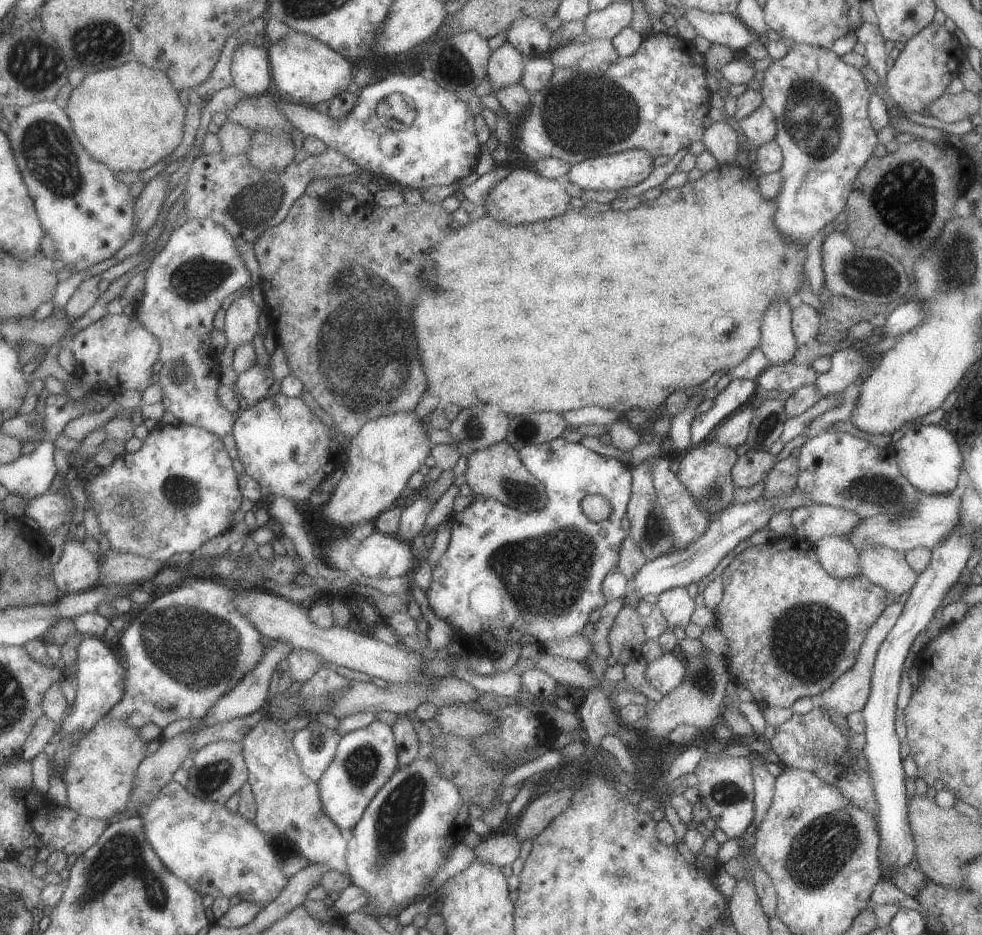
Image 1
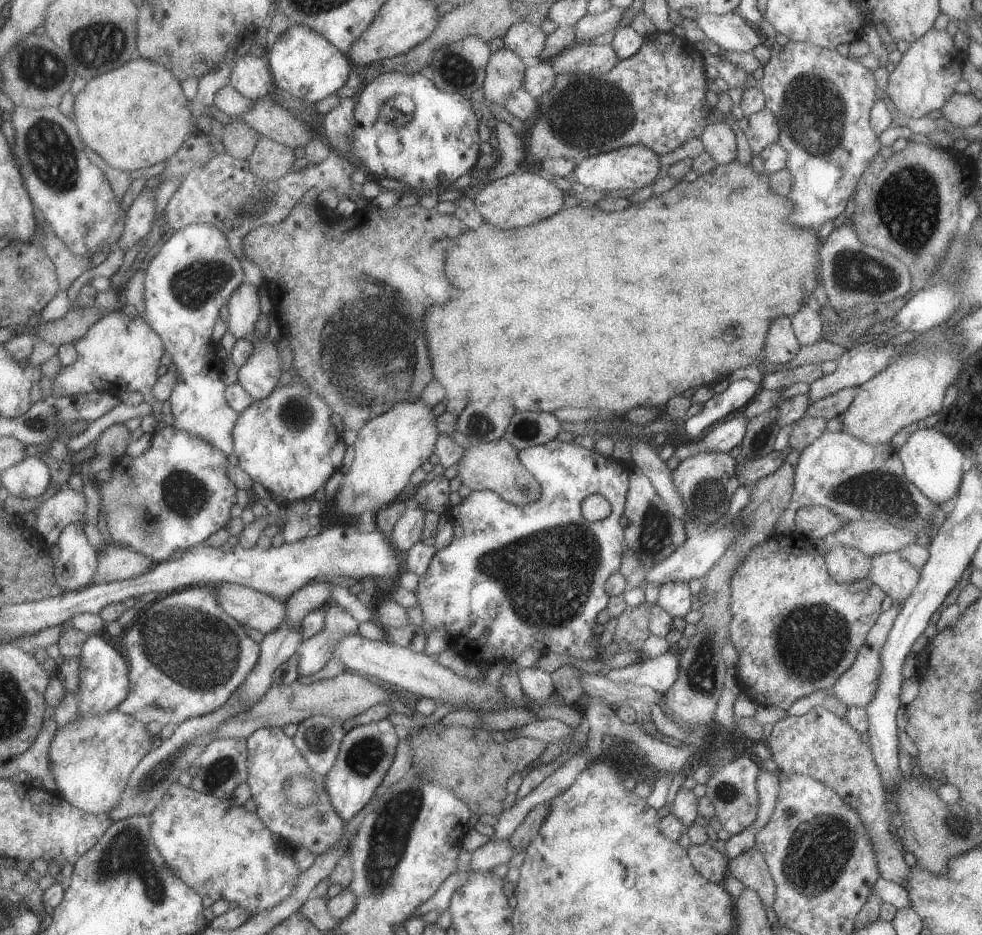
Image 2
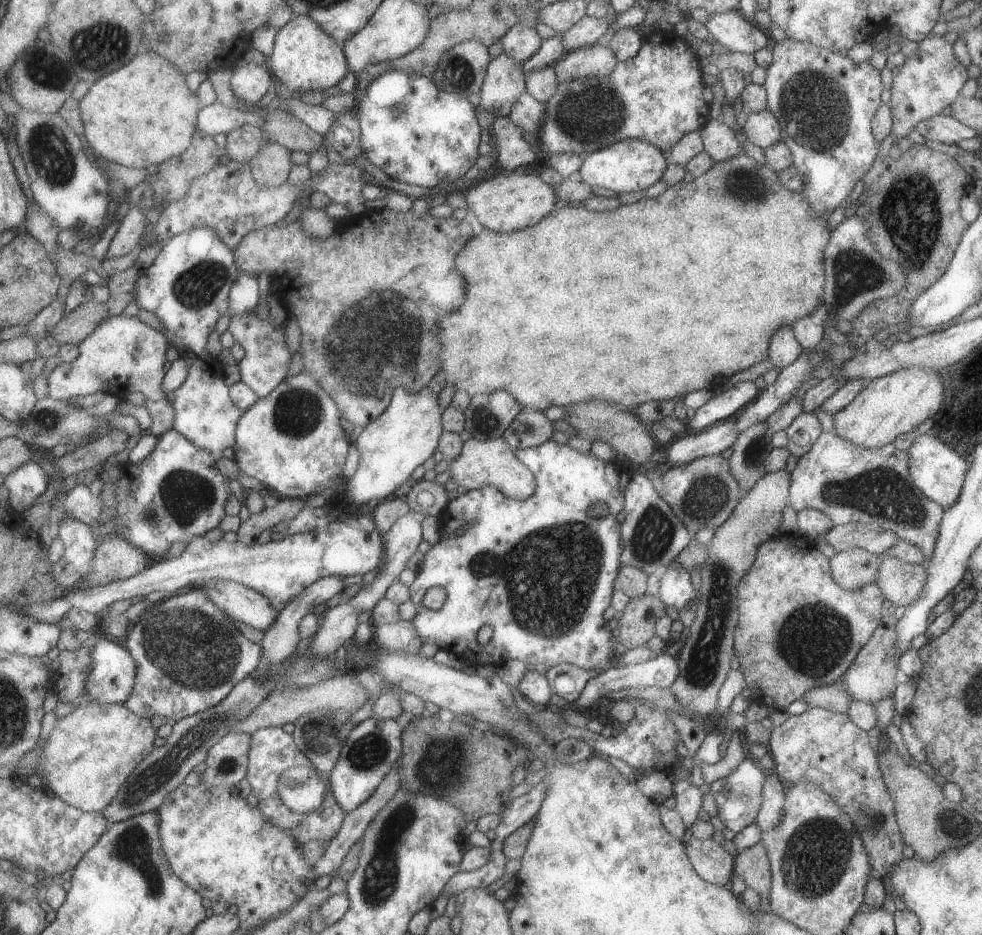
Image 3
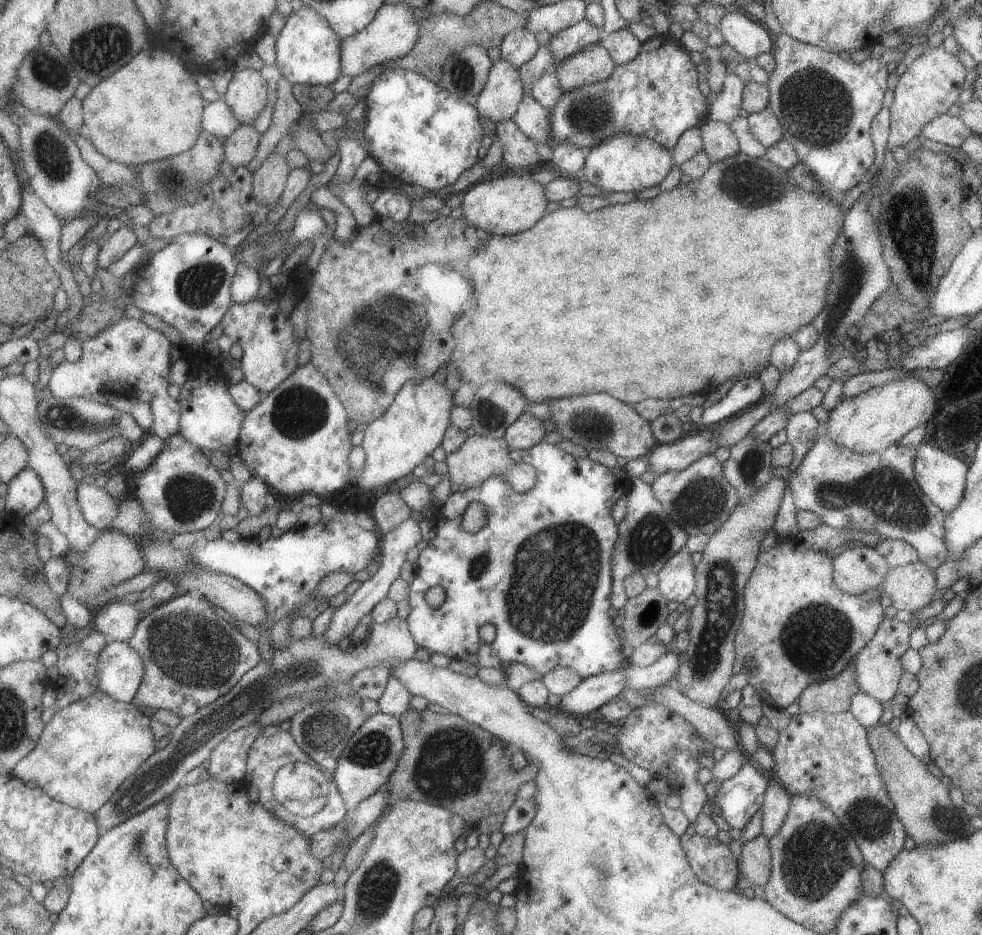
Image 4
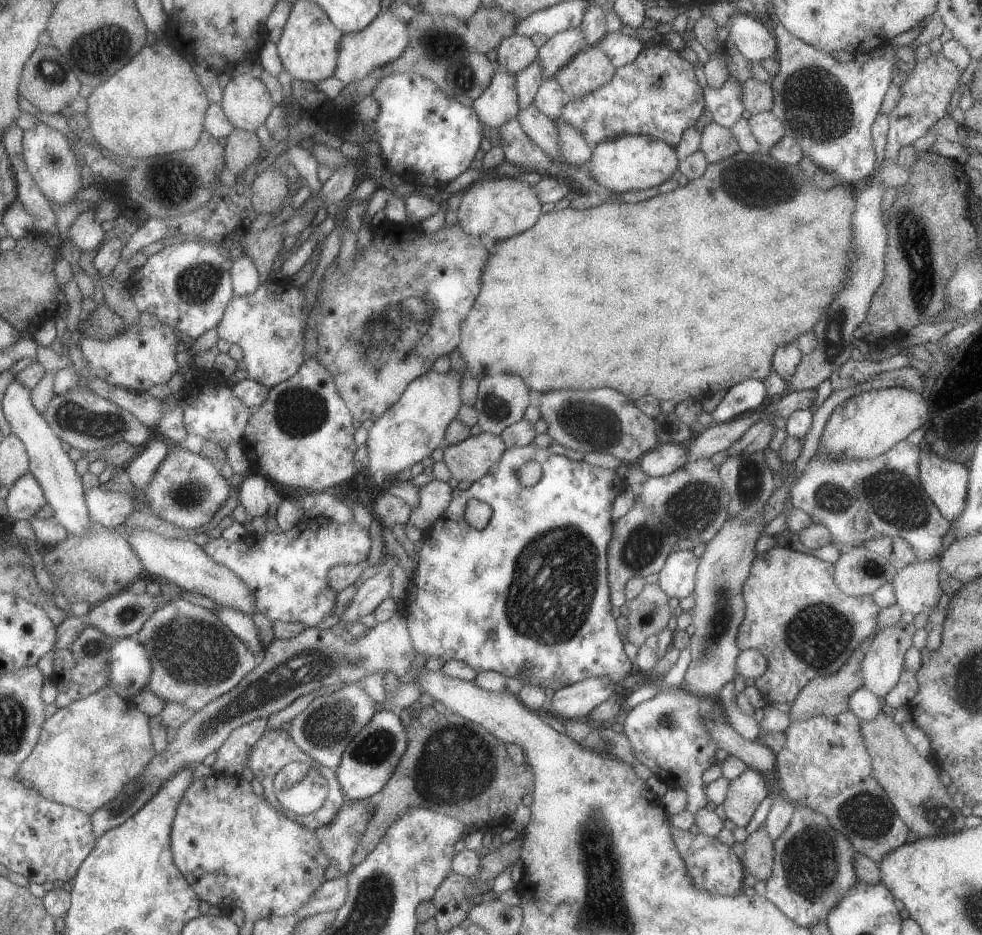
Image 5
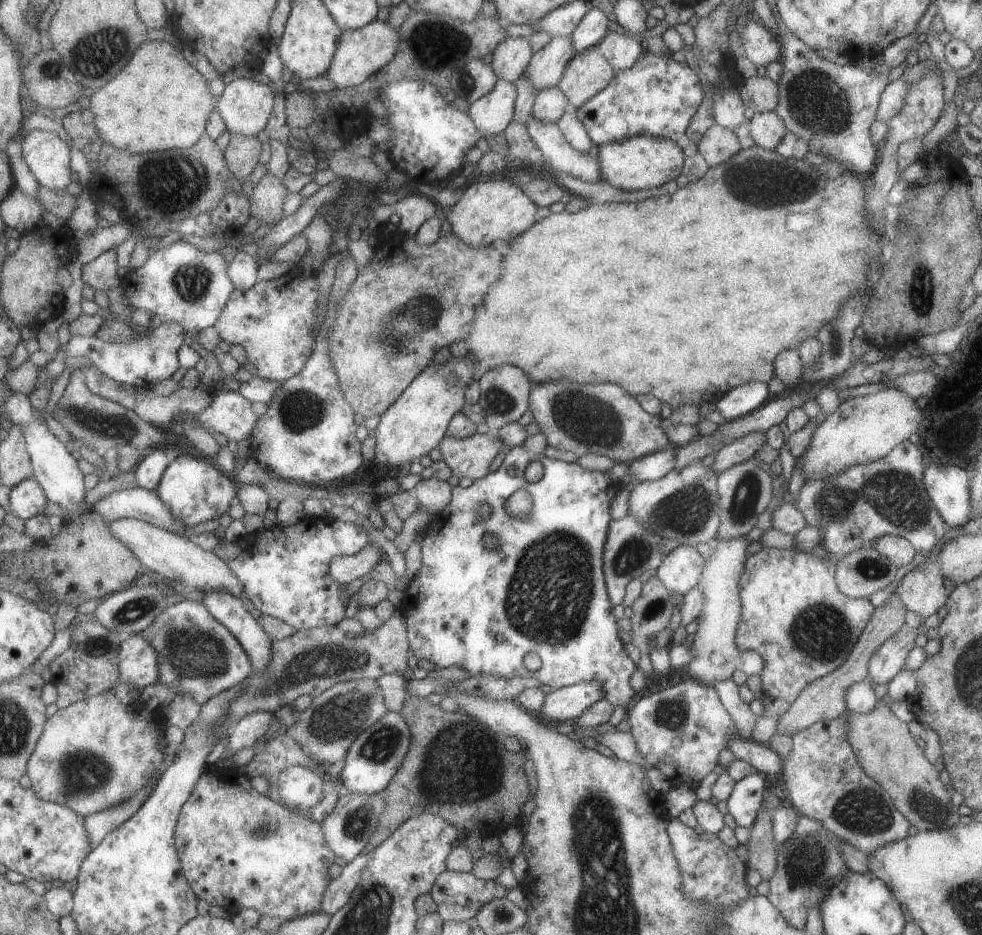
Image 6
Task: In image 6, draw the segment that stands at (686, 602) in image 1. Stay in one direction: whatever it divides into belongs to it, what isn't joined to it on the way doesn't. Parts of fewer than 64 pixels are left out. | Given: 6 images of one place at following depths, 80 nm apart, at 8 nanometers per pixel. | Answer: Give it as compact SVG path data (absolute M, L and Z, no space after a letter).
M677 545L662 556L654 575L671 593L681 596L698 584L704 560L691 545Z

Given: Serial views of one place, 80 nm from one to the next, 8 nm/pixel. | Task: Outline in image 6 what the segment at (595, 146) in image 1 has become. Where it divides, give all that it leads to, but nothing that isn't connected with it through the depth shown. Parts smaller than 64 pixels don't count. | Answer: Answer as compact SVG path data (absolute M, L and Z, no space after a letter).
M643 49L633 66L615 71L609 84L587 102L576 109L576 117L585 127L586 133L595 146L611 141L622 141L637 135L666 138L679 143L684 132L704 97L697 75L689 61L677 63L670 57L658 56Z

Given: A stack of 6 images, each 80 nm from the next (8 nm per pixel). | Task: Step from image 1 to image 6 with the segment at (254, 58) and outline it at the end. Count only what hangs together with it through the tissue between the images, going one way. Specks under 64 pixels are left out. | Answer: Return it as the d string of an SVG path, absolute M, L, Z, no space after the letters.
M252 79L229 82L218 97L217 110L223 117L229 133L255 137L268 123L273 108L274 94Z

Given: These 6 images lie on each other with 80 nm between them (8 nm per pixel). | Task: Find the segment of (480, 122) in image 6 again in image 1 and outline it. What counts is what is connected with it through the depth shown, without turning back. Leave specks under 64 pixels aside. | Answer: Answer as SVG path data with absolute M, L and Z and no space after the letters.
M509 42L491 50L486 65L486 77L491 83L491 94L493 95L501 86L519 82L525 61L526 59Z

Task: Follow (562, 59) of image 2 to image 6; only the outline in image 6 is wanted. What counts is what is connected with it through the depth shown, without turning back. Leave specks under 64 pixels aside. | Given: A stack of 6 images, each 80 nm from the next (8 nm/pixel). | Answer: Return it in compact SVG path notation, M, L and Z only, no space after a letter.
M595 46L572 56L557 87L567 98L568 104L578 109L609 84L613 73Z

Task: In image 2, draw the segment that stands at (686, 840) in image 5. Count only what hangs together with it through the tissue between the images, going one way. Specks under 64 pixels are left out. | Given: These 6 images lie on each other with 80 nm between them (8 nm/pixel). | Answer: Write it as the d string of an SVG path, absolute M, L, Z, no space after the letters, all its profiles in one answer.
M708 840L705 844L695 846L690 844L687 846L686 854L691 861L693 868L701 874L701 876L711 883L723 883L728 874L727 862L728 858L723 853L717 852L711 842Z

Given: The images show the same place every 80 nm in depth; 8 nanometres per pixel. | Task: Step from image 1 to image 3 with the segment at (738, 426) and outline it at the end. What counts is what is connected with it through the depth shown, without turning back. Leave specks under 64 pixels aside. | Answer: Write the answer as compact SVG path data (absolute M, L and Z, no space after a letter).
M723 422L695 433L687 430L685 437L675 440L669 447L660 449L665 458L664 463L669 464L671 468L701 457L719 455L735 442L739 434L734 431L733 425L732 422Z

